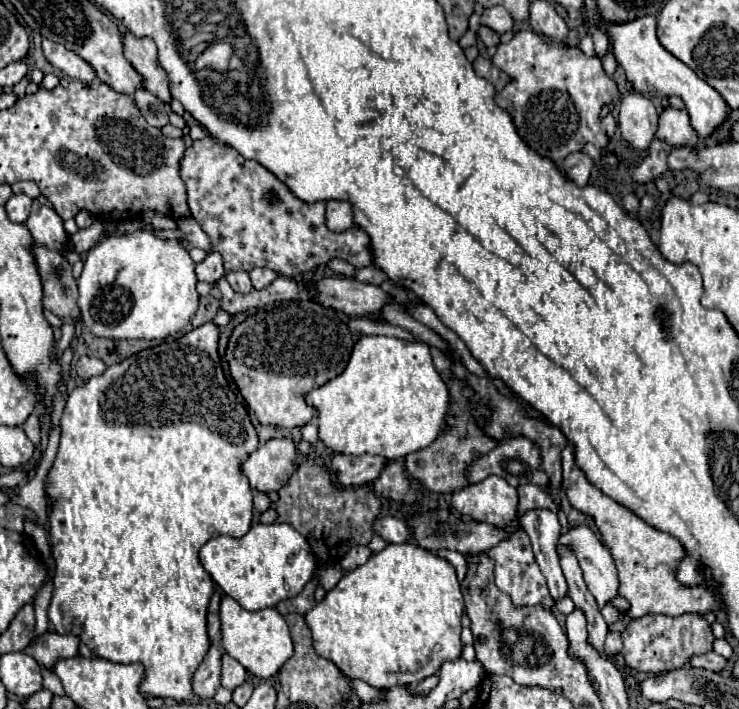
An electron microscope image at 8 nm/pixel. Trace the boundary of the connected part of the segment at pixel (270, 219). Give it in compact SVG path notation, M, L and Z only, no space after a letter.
M206 136L186 148L180 176L186 184L192 218L208 234L212 250L224 258L226 272L264 266L276 274L294 278L330 258L348 260L362 268L372 264L368 236L352 226L346 232L330 232L324 224L324 202L306 204L292 196L272 172L254 160L246 160L232 146Z

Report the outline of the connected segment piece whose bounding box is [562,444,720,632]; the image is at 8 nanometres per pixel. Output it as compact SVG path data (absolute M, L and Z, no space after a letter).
M568 444L562 450L562 468L564 468L564 480L562 488L566 490L566 496L570 504L580 510L582 514L588 514L594 518L598 532L602 536L604 546L610 550L614 564L618 568L620 578L620 596L624 596L632 608L628 614L610 624L610 630L624 632L628 624L636 618L642 618L646 614L666 614L666 616L682 616L688 612L710 612L720 608L718 596L714 596L708 586L696 586L696 588L684 588L676 580L676 566L684 556L684 550L680 542L652 526L648 526L644 520L640 520L634 512L628 508L616 504L612 498L604 496L596 486L592 486L586 476L580 472L580 468L574 462L574 448Z

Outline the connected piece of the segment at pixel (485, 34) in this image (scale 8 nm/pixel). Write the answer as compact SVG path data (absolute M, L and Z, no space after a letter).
M480 26L480 32L478 32L480 40L486 44L486 46L498 46L500 44L500 36L492 30L492 28L486 28L486 26Z

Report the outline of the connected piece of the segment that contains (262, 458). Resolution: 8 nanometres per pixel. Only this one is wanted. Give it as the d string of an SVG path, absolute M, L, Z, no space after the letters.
M274 438L264 446L258 446L254 454L242 464L242 472L250 480L250 486L258 492L276 492L292 476L296 460L296 448L290 438Z

